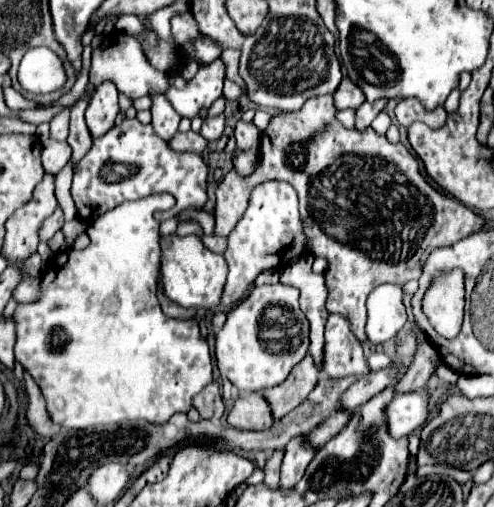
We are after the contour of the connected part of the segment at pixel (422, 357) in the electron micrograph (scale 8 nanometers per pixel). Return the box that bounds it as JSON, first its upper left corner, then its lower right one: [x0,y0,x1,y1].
[395,345,433,393]

